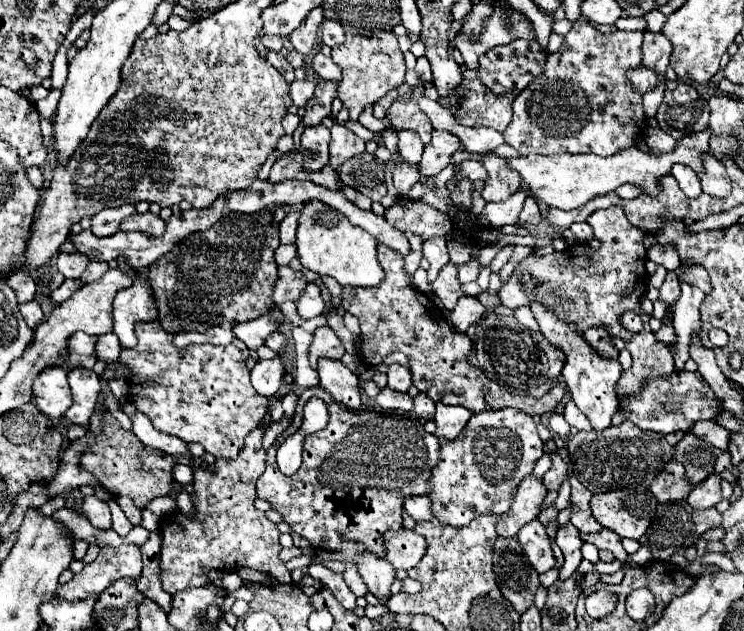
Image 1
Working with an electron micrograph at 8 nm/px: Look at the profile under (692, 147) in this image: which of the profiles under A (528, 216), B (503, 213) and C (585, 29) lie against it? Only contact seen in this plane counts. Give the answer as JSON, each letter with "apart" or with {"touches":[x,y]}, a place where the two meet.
{"A":{"touches":[535,200]},"B":{"touches":[525,190]},"C":{"touches":[578,153]}}

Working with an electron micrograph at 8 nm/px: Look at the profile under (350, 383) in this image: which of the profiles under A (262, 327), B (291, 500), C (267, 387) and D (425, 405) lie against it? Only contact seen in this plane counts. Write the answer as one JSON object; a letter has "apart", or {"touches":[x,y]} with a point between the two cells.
{"A":"apart","B":{"touches":[338,402]},"C":"apart","D":"apart"}

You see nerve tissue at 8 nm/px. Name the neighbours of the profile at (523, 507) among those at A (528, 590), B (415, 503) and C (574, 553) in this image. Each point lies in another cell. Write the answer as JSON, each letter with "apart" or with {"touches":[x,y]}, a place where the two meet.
{"A":{"touches":[506,537]},"B":"apart","C":"apart"}

